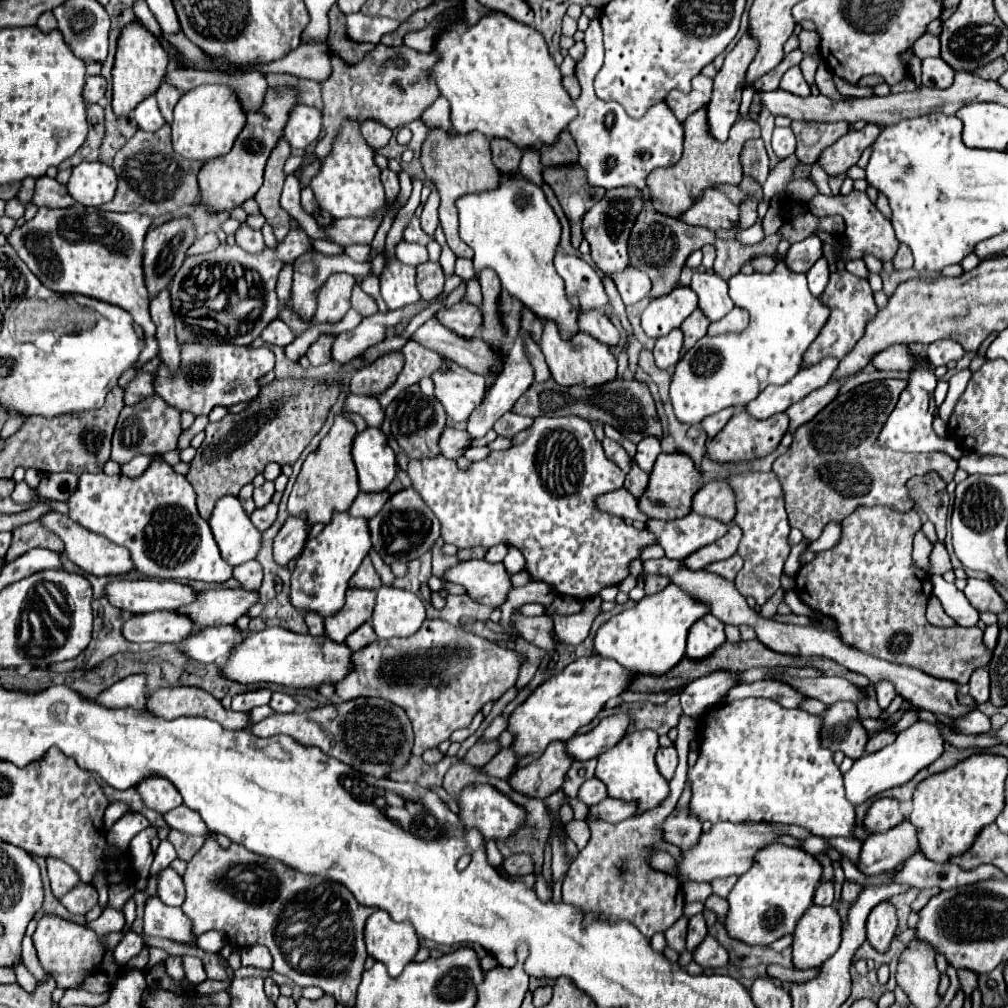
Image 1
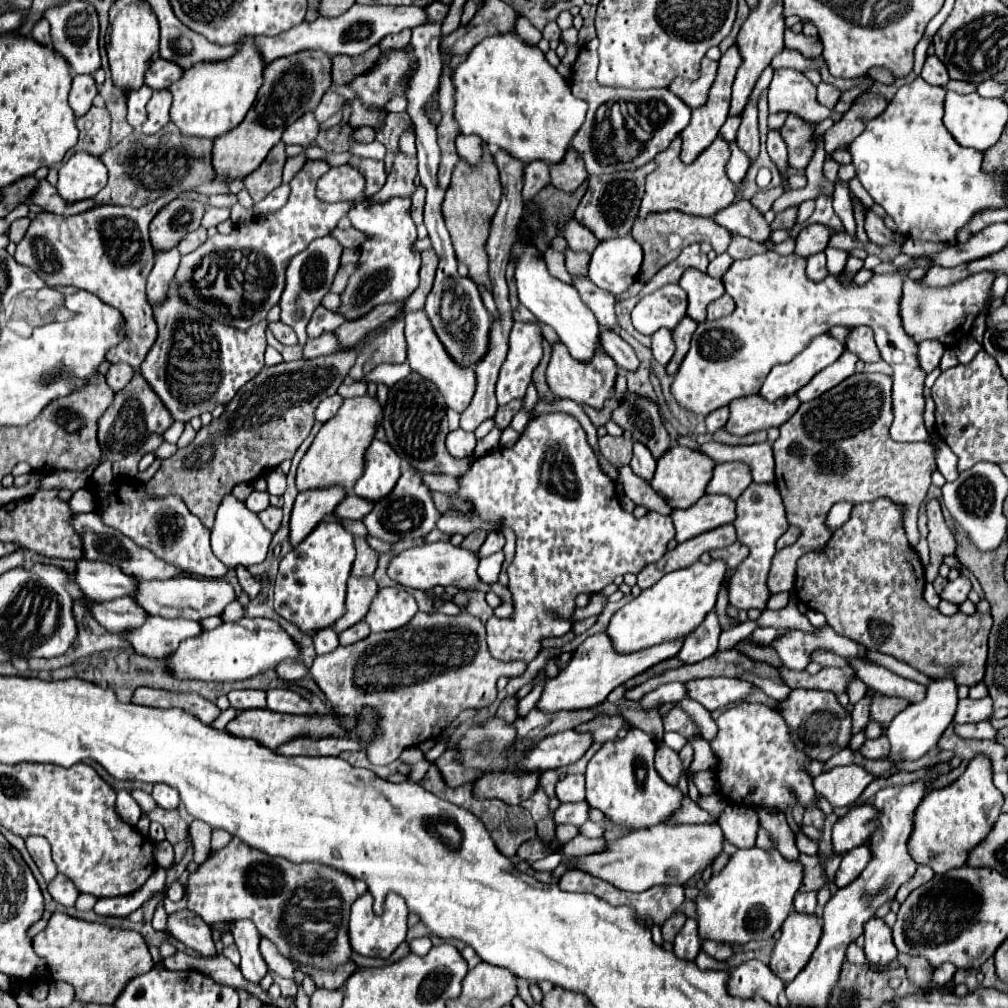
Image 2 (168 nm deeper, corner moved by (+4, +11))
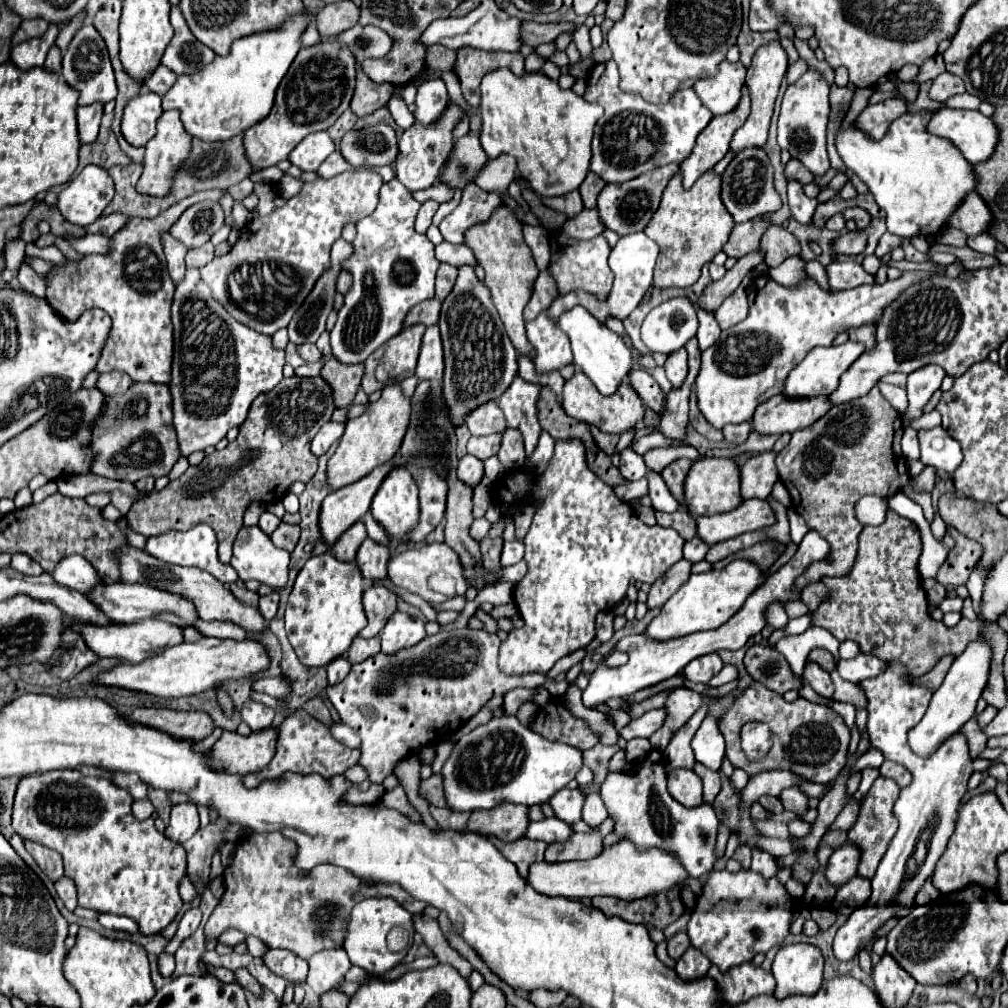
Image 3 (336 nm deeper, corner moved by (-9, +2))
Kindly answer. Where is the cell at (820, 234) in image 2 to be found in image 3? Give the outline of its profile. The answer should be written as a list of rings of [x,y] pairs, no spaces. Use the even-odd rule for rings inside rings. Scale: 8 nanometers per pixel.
[[[851,231],[833,243],[833,253],[859,255],[867,247],[867,231]]]

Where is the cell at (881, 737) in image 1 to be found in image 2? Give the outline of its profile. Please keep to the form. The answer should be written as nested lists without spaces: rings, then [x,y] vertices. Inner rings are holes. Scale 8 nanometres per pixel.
[[[886,734],[878,736],[876,740],[866,740],[860,748],[860,752],[866,756],[866,758],[872,758],[872,760],[880,760],[880,758],[886,758],[888,756],[888,750],[890,750],[890,744],[888,744],[888,738]]]

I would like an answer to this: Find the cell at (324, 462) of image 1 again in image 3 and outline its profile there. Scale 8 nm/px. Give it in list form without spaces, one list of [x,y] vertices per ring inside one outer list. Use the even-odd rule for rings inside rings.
[[[395,383],[387,385],[381,391],[381,397],[375,403],[371,403],[363,415],[347,421],[339,447],[327,465],[327,477],[329,477],[327,481],[331,489],[341,489],[345,485],[351,485],[369,475],[379,463],[385,463],[387,459],[395,457],[405,437],[409,417],[411,417],[411,401],[409,397],[403,395],[399,383]]]

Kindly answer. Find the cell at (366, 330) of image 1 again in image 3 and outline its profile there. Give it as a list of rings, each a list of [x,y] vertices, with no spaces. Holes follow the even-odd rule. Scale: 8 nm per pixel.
[[[323,359],[319,363],[305,363],[305,365],[295,369],[295,375],[299,375],[299,377],[317,377],[321,367],[323,367]]]

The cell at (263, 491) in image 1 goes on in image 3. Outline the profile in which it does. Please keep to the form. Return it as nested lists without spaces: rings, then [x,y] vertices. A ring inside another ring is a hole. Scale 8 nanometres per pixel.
[[[265,511],[265,513],[261,515],[261,519],[259,519],[259,529],[263,529],[263,533],[271,535],[271,533],[277,529],[279,523],[281,523],[281,519],[277,519],[273,513]]]

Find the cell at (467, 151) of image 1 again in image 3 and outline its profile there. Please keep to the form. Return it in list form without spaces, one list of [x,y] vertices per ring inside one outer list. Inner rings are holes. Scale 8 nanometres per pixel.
[[[509,207],[495,209],[491,219],[483,225],[471,227],[467,235],[467,247],[475,251],[475,257],[479,265],[485,269],[485,285],[491,291],[491,299],[501,315],[501,321],[507,329],[507,335],[511,343],[515,345],[519,355],[525,355],[529,359],[535,357],[535,349],[531,349],[531,343],[525,337],[525,325],[523,325],[523,309],[529,303],[535,287],[535,279],[539,275],[539,269],[535,267],[535,259],[531,255],[531,249],[525,245],[521,223],[515,219],[513,211]]]

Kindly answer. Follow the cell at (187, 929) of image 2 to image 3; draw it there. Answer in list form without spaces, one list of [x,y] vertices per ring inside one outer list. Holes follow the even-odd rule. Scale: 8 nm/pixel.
[[[239,969],[237,973],[237,979],[239,979],[239,985],[243,987],[243,989],[247,989],[247,991],[251,991],[253,995],[257,995],[257,997],[261,997],[261,993],[263,993],[263,989],[261,989],[261,985],[245,971],[245,969]]]

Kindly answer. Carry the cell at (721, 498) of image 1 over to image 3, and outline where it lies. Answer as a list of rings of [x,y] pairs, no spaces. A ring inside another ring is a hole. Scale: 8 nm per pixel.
[[[763,451],[741,465],[741,495],[743,499],[767,499],[773,485],[779,481],[775,467],[775,453]]]

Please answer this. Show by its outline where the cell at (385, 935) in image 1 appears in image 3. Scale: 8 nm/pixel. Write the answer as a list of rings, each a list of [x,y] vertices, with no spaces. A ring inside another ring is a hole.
[[[363,899],[359,901],[349,915],[347,921],[347,933],[343,939],[343,949],[349,955],[349,961],[361,969],[365,969],[367,973],[375,973],[375,975],[383,975],[385,971],[393,969],[395,965],[399,965],[403,961],[403,957],[407,955],[407,949],[403,951],[389,951],[387,947],[387,933],[393,927],[403,927],[413,931],[413,923],[411,923],[411,913],[405,911],[395,899]]]

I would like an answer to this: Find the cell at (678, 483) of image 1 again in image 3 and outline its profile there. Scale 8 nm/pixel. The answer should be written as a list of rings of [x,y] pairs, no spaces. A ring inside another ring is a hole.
[[[703,457],[697,459],[685,481],[685,503],[689,505],[689,513],[693,517],[727,513],[741,505],[739,493],[739,465],[733,459],[725,457]]]

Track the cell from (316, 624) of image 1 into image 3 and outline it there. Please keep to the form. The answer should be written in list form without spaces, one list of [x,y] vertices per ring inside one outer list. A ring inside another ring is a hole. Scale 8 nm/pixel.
[[[345,657],[331,661],[331,665],[327,665],[327,683],[337,685],[339,681],[343,681],[347,677],[349,669],[351,669],[351,663]]]

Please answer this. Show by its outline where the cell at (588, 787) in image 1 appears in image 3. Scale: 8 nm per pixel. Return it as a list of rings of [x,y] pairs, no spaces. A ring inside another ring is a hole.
[[[503,715],[479,725],[453,745],[453,751],[441,769],[443,793],[451,811],[491,809],[501,803],[529,807],[549,801],[557,819],[575,823],[581,819],[585,793],[563,787],[575,779],[575,773],[581,769],[581,765],[583,755],[579,749],[565,743],[547,741],[545,737],[521,725],[517,717]]]

